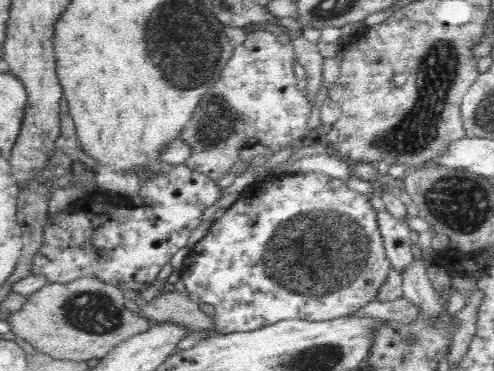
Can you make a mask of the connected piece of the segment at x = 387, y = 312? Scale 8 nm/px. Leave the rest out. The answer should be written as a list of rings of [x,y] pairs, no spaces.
[[[402,296],[394,301],[373,300],[350,314],[349,317],[374,317],[384,321],[410,324],[416,321],[418,315],[418,306]]]

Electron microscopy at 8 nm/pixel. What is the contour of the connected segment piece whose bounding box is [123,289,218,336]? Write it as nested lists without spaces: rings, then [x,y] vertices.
[[[132,289],[123,290],[123,295],[128,302],[136,302],[139,305],[138,312],[135,313],[140,316],[152,318],[158,323],[170,321],[184,325],[192,333],[211,330],[214,332],[212,336],[218,334],[213,319],[208,317],[198,307],[199,303],[194,302],[187,294],[175,290],[166,291],[150,301],[141,301],[139,293]]]

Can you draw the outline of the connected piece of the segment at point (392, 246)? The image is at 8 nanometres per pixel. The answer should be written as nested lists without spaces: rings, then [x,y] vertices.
[[[380,210],[377,215],[379,229],[384,241],[384,248],[391,266],[402,272],[412,264],[411,229],[404,221],[396,219],[388,210]]]

